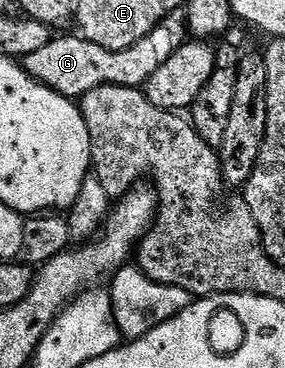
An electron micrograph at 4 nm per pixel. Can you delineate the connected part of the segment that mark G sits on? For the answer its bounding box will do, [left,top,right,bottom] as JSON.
[23,16,187,100]

